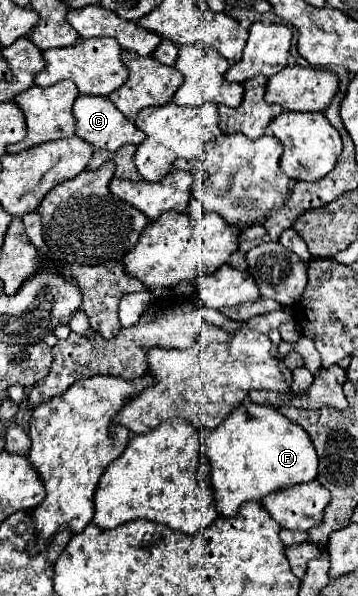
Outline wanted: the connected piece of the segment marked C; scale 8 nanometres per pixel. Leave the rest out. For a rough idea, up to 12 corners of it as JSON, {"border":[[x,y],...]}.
{"border":[[80,95],[78,137],[98,149],[140,145],[144,131],[106,97]]}

